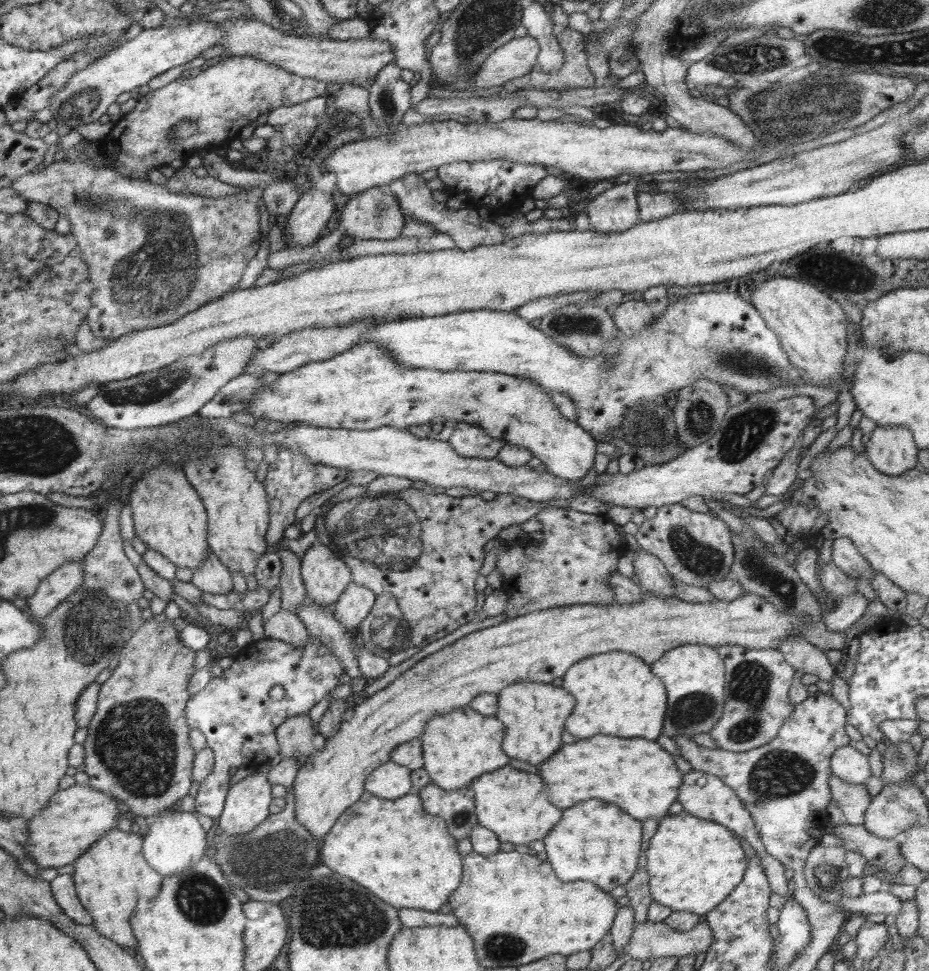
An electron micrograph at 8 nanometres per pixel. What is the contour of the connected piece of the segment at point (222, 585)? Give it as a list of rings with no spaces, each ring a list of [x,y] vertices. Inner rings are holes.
[[[210,551],[207,559],[193,572],[191,583],[202,592],[226,594],[233,589],[231,572],[222,561]]]

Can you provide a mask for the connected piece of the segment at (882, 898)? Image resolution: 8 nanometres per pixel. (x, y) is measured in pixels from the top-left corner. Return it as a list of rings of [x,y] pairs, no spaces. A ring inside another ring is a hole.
[[[881,889],[872,894],[864,893],[858,898],[848,898],[848,896],[840,896],[840,903],[844,909],[848,910],[848,914],[883,914],[888,916],[896,916],[902,908],[902,902],[899,898],[891,894],[887,889]]]

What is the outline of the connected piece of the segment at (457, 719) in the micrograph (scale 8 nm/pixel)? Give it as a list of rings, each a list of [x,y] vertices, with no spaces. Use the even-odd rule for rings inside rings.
[[[470,705],[434,715],[419,736],[422,741],[423,769],[429,774],[431,782],[444,790],[469,787],[477,776],[509,764],[510,758],[501,746],[505,732],[506,727],[501,720],[484,716]]]

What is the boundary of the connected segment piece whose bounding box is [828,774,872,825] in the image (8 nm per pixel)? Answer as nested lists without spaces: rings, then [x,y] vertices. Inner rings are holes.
[[[830,775],[828,781],[831,798],[838,804],[845,816],[845,822],[851,825],[862,825],[864,813],[872,796],[867,792],[865,784],[850,784]]]

